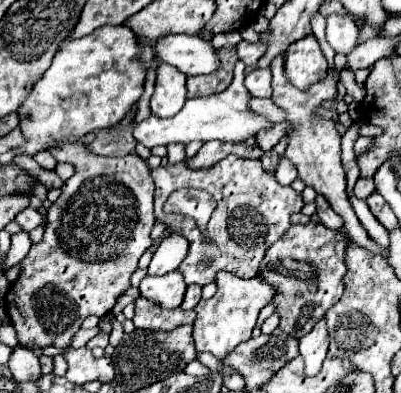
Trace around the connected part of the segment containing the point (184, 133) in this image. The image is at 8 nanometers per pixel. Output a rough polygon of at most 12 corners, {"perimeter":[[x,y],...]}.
{"perimeter":[[244,62],[224,92],[134,128],[148,148],[244,142],[274,124],[248,106]]}

